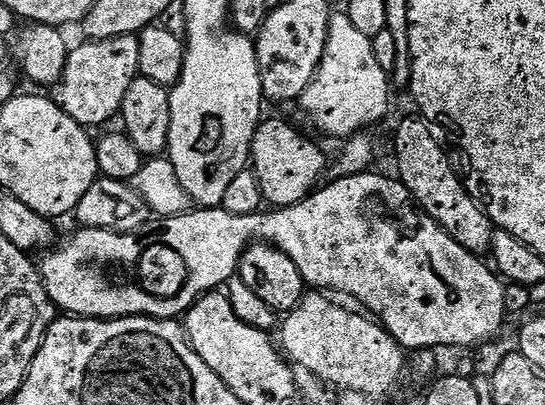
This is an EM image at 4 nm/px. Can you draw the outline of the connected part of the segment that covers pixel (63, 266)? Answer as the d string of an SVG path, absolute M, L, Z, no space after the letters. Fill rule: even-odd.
M368 169L366 171L362 171L360 175L354 175L353 177L341 177L340 179L331 179L330 182L328 182L328 187L326 185L320 186L318 189L314 190L311 192L310 195L307 196L307 198L302 199L299 203L294 203L292 207L280 207L278 209L267 209L264 210L262 213L258 215L246 215L245 217L237 217L233 213L229 213L228 211L224 211L222 206L217 206L217 207L208 207L206 209L192 209L187 212L186 215L174 215L173 217L169 217L168 219L160 218L158 221L152 222L150 225L146 226L143 228L141 231L102 231L101 229L89 229L88 227L76 230L76 235L71 235L68 237L67 240L60 242L58 245L50 248L42 256L41 259L41 274L43 276L43 284L45 285L45 289L49 293L49 297L51 298L52 303L55 304L56 308L60 312L66 313L68 316L71 317L78 317L80 319L124 319L125 317L129 317L130 315L146 315L148 319L173 319L173 320L178 320L180 317L186 316L187 310L193 306L195 301L197 299L200 299L202 295L208 294L208 293L215 293L220 290L219 287L222 285L227 285L230 284L231 280L236 278L238 269L239 269L239 262L241 261L241 257L246 253L248 247L251 246L253 243L261 242L261 243L274 243L275 247L277 249L281 249L286 253L287 256L291 258L293 261L293 265L297 265L297 269L301 273L301 277L303 278L304 284L308 288L311 289L318 289L320 292L323 293L333 293L331 291L340 291L341 294L343 295L348 295L349 298L351 299L356 299L357 302L360 303L362 310L364 312L370 313L376 320L378 320L379 323L382 324L382 327L388 331L389 334L391 334L396 342L400 344L400 346L404 349L406 349L408 352L415 351L414 353L423 353L426 352L428 349L435 349L431 347L475 347L478 345L478 343L483 343L486 341L486 339L491 339L494 337L495 334L498 333L499 330L502 329L503 327L503 318L507 317L509 315L509 312L507 310L507 306L505 305L505 283L502 278L490 266L487 267L485 264L482 263L480 256L476 254L476 252L473 251L467 251L463 246L459 244L458 241L454 239L453 236L451 236L444 227L441 225L437 225L437 221L433 221L433 217L429 217L426 215L425 212L422 211L422 209L419 207L418 203L416 203L414 197L411 196L409 193L409 189L407 188L406 185L403 183L399 182L398 178L392 177L391 179L387 175L374 175L374 170ZM179 259L181 262L183 262L183 267L185 270L187 270L187 280L184 281L183 283L183 288L180 289L179 291Z

